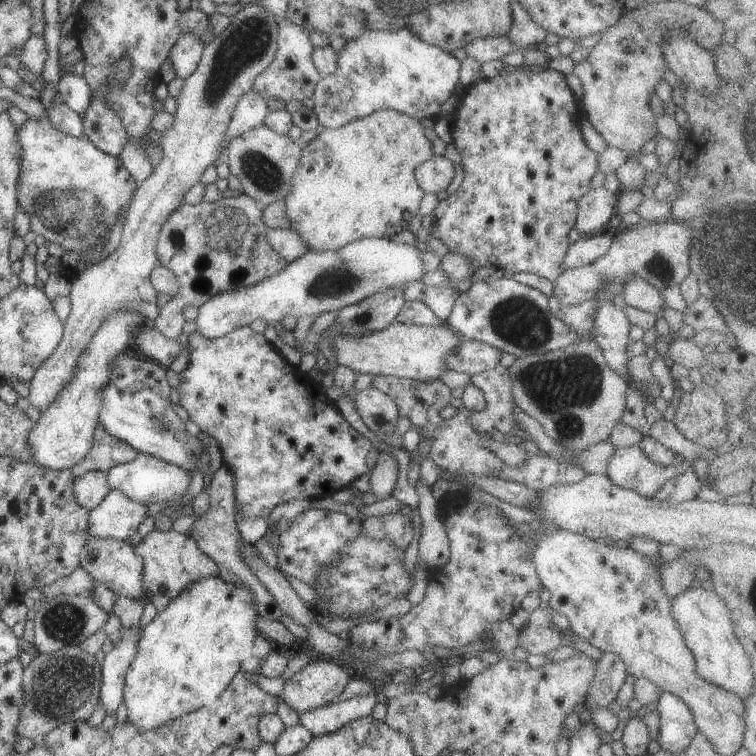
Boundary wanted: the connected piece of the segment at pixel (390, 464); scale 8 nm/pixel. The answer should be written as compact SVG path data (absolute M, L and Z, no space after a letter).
M380 452L370 473L371 492L380 500L391 496L398 476L398 463L394 456L388 452Z

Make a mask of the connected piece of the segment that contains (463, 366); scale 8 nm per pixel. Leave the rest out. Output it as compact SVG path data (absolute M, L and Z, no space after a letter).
M466 341L453 348L445 358L448 370L464 372L474 377L484 371L496 368L499 364L501 351L480 341Z

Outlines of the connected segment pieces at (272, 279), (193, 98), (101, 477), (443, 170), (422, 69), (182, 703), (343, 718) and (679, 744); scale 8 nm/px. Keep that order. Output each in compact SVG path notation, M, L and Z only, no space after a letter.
M360 239L351 242L344 248L335 251L310 251L303 254L300 258L290 261L286 268L280 272L251 284L250 287L244 287L233 291L222 291L212 296L200 308L196 321L196 332L206 338L215 339L223 337L234 329L245 327L256 318L266 320L270 326L281 321L286 315L292 315L297 319L301 316L318 316L322 312L338 311L345 306L357 303L359 300L372 296L382 289L390 287L402 287L404 290L406 284L410 281L420 281L424 274L422 268L423 252L414 245L407 245L393 242L390 239Z
M248 3L232 18L228 28L203 48L198 66L184 81L176 98L176 120L162 137L160 163L135 190L118 248L108 258L79 273L72 282L71 311L63 324L63 337L30 380L28 399L40 413L68 384L75 362L111 312L118 309L141 312L149 323L158 318L158 293L149 276L158 264L156 249L160 229L170 213L184 204L185 194L200 181L204 170L211 164L216 165L238 101L252 88L256 77L270 66L279 45L279 19L266 7Z
M88 471L74 481L74 494L78 504L91 511L109 494L107 471Z
M433 155L414 171L419 187L427 193L438 193L447 188L454 178L454 163L443 156Z
M408 29L362 31L338 52L334 72L322 76L316 84L314 112L320 125L335 129L370 113L392 109L423 123L436 122L440 137L450 144L452 119L445 115L438 121L438 112L459 83L460 64L453 53L429 45Z
M218 574L189 584L141 630L136 656L125 676L123 700L127 706L127 720L141 731L149 731L212 704L240 671L242 661L252 656L256 637L260 634L258 619L253 592L242 583L225 581Z
M378 690L356 695L344 701L330 703L299 715L302 723L313 736L328 734L342 728L348 722L368 716L381 700Z
M663 691L658 700L660 735L657 741L661 750L680 754L697 733L693 712L675 694Z

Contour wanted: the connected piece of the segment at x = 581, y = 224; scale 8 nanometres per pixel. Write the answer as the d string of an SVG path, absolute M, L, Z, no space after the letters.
M604 187L591 188L579 200L575 229L581 236L603 232L604 226L617 208L616 194Z

